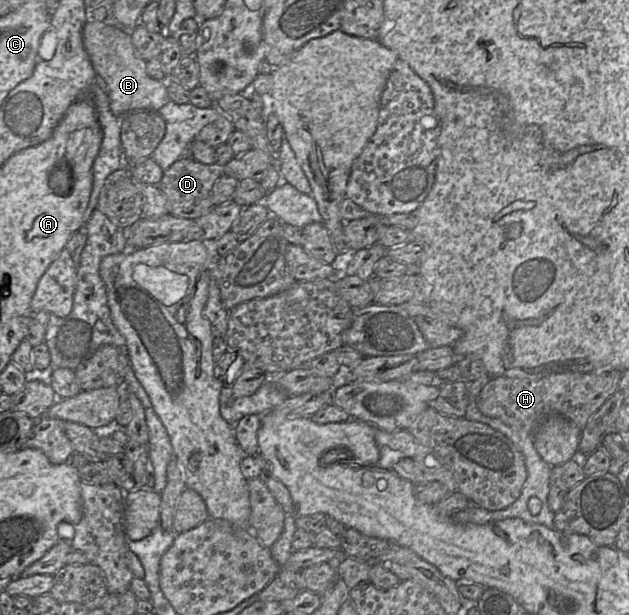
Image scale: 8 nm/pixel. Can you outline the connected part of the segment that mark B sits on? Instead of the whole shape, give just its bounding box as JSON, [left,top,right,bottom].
[82,16,171,118]

